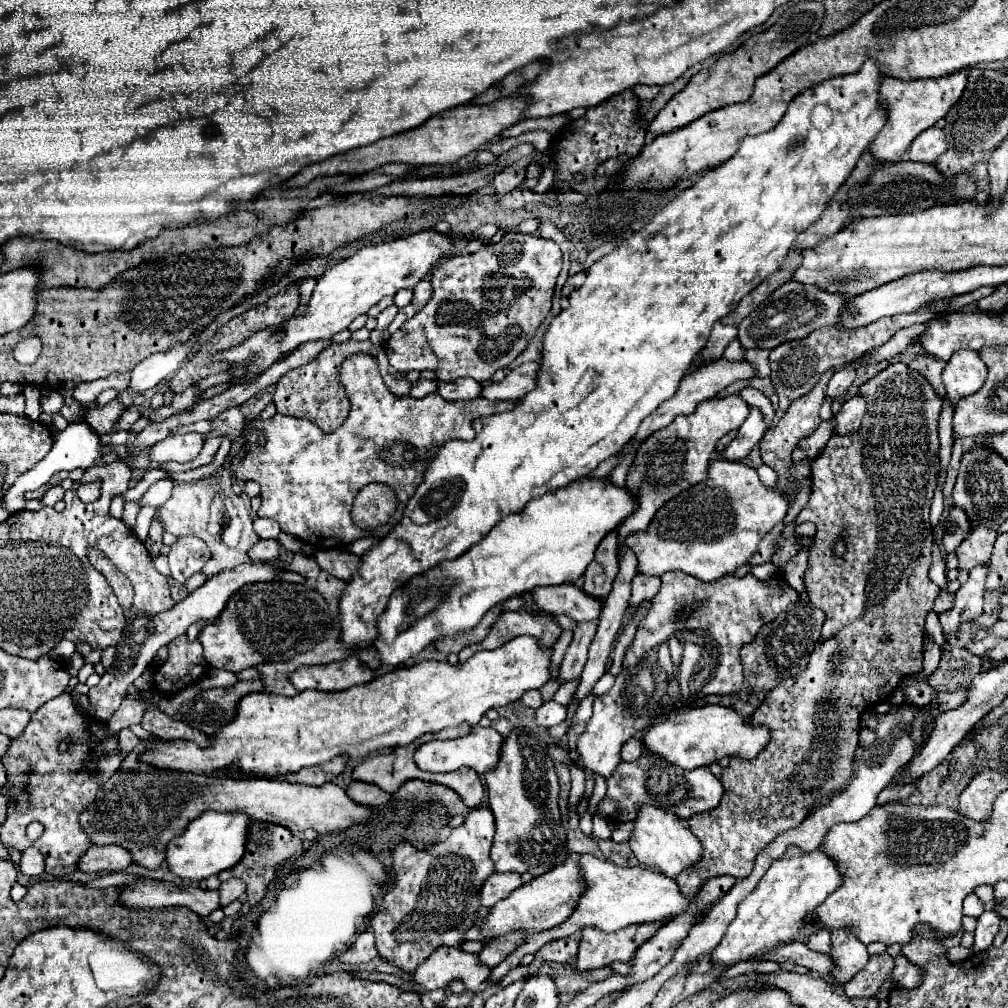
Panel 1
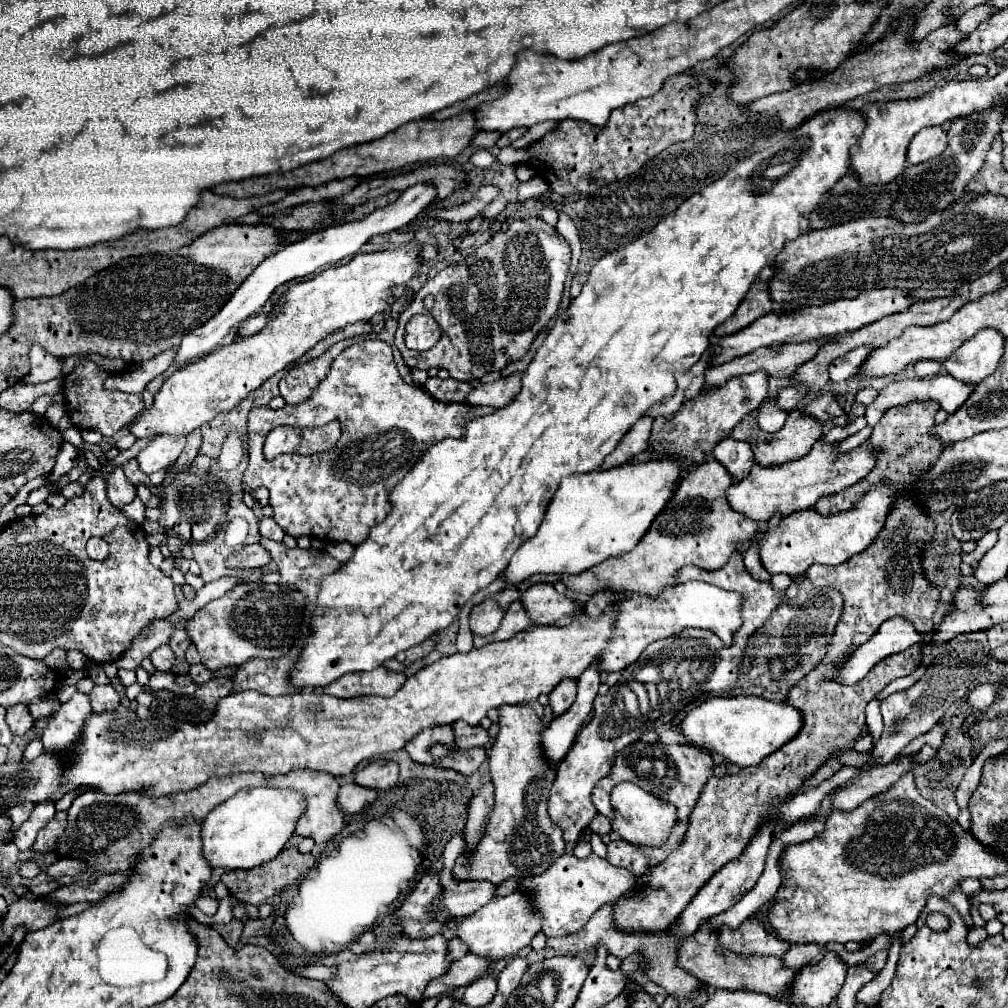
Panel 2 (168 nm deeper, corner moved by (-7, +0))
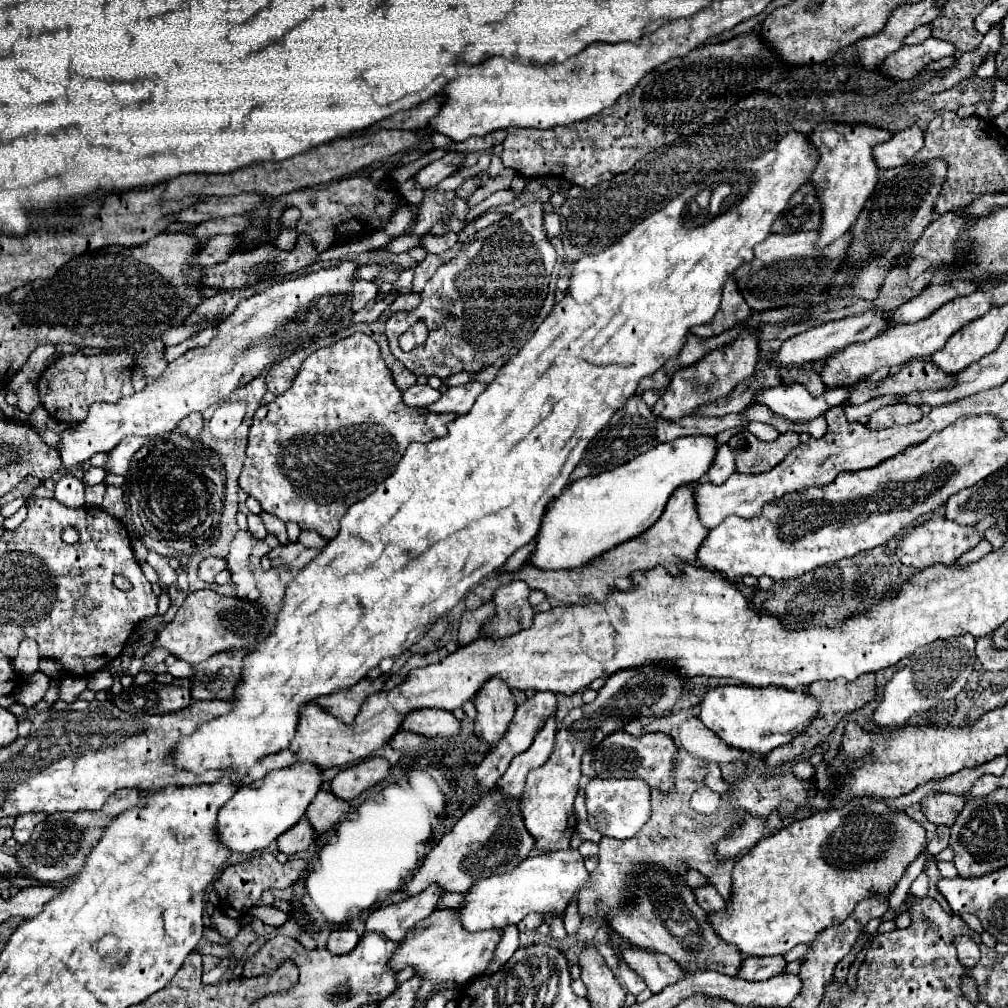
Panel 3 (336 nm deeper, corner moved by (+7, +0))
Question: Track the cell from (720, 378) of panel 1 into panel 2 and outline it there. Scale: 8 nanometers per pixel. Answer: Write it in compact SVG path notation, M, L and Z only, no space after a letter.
M821 337L817 341L803 341L803 343L791 343L791 345L781 345L781 347L763 347L763 349L755 349L743 357L737 357L733 361L729 361L727 365L719 365L719 367L709 367L705 371L705 379L707 379L707 387L717 387L723 385L727 379L737 377L737 375L745 375L745 373L755 373L765 369L769 377L777 377L777 379L789 379L791 373L795 373L795 369L799 365L803 365L803 361L811 361L811 357L815 357L815 353L819 353L819 345L825 345L829 339Z

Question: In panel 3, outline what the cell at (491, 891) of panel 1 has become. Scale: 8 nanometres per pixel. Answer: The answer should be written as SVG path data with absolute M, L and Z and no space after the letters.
M429 885L425 891L401 903L387 905L383 909L373 911L365 923L365 929L379 931L393 941L401 941L401 937L405 937L405 933L409 933L413 925L417 925L437 909L437 903L443 897L445 891L439 889L439 885Z

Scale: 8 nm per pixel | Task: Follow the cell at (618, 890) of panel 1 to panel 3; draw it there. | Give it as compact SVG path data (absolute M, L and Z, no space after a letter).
M577 849L567 851L549 851L525 859L517 869L493 875L477 881L469 889L467 901L461 905L461 923L471 932L492 929L503 929L508 925L517 925L529 913L543 915L547 921L563 917L571 899L587 887L591 873L583 865L583 857Z

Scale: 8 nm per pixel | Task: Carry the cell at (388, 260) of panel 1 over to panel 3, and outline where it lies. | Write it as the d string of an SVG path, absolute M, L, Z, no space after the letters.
M339 261L335 267L291 277L241 301L227 321L217 327L219 333L207 347L191 349L171 361L143 391L117 403L95 403L85 423L77 425L71 433L63 431L59 449L63 465L73 467L89 461L99 451L111 451L127 435L165 437L173 433L179 421L189 413L201 413L213 403L227 401L235 389L253 381L261 371L303 349L305 335L331 333L335 325L351 313L351 293L357 281L353 277L357 271L357 263Z

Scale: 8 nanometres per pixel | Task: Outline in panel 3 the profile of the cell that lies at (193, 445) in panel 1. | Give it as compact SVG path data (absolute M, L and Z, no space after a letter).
M125 437L125 441L121 441L121 445L117 445L117 449L109 451L109 459L105 463L107 473L117 473L117 475L127 475L129 467L131 467L131 459L133 455L143 447L149 445L149 437Z

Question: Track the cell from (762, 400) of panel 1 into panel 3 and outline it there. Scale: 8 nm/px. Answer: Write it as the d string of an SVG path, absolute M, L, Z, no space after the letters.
M751 421L751 423L747 425L747 429L749 429L751 433L755 433L761 441L773 441L773 439L777 439L777 435L779 435L779 431L777 431L775 427L765 425L765 423L757 423L757 421Z

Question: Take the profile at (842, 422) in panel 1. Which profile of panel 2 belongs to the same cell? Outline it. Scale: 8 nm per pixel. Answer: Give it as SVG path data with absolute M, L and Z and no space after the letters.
M935 375L931 379L901 379L901 381L893 381L891 385L887 385L885 389L879 391L879 397L867 405L867 411L865 411L865 419L867 419L867 425L875 427L877 421L881 419L881 415L895 407L895 405L907 405L907 403L913 403L913 401L937 401L947 413L955 413L965 401L967 397L973 393L975 385L963 385L963 381L955 381L955 377L951 375Z

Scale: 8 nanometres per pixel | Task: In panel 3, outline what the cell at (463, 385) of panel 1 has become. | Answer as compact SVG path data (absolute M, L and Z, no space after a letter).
M429 383L425 385L413 385L407 391L403 391L403 401L409 407L419 407L419 409L427 409L431 403L435 403L441 397L439 389L433 389Z

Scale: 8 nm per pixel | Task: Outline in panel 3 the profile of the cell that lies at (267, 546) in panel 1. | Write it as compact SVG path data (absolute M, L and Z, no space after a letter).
M205 557L199 565L199 577L205 583L213 583L215 575L223 569L227 569L227 559L223 559L223 557Z

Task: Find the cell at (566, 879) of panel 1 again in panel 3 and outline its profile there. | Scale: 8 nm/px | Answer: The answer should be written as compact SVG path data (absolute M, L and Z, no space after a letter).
M437 909L427 919L419 921L419 925L415 925L407 933L407 937L401 941L401 947L391 957L389 963L393 965L395 971L401 971L403 967L413 965L417 969L417 973L423 975L423 987L419 989L417 999L421 1003L425 1003L429 999L429 995L435 993L437 985L441 985L449 979L453 979L459 985L459 983L479 977L491 963L493 953L501 941L501 933L503 931L495 929L495 927L471 933L461 925L457 909Z

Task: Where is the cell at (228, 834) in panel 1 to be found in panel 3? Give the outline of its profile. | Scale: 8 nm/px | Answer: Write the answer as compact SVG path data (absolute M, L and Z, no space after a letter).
M309 763L271 771L267 777L237 789L235 795L219 809L215 825L217 839L225 845L225 849L229 849L231 855L249 857L255 851L263 851L305 815L317 789L321 787L321 773Z

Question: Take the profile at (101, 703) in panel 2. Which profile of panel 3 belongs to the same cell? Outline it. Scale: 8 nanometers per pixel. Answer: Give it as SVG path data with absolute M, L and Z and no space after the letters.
M67 675L67 677L63 677L63 681L61 681L59 697L61 697L61 701L73 703L73 701L79 699L79 695L81 695L85 689L87 689L87 679L85 679L85 677Z

